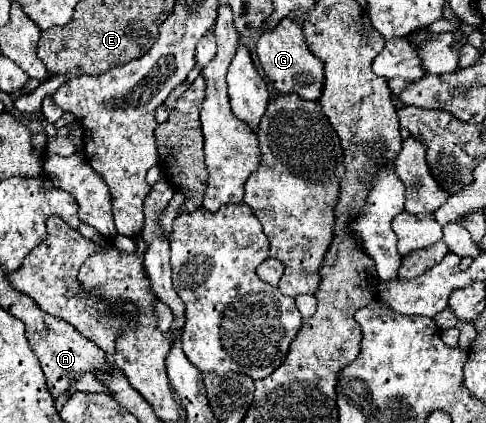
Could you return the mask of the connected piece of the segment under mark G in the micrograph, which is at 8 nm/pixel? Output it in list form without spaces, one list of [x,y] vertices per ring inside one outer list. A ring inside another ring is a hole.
[[[285,16],[285,20],[281,20],[277,28],[273,28],[273,32],[263,32],[261,38],[257,40],[257,56],[265,76],[273,82],[273,86],[281,94],[293,92],[305,100],[319,100],[321,88],[325,84],[323,62],[309,52],[303,36],[303,28],[297,24],[297,20]]]

